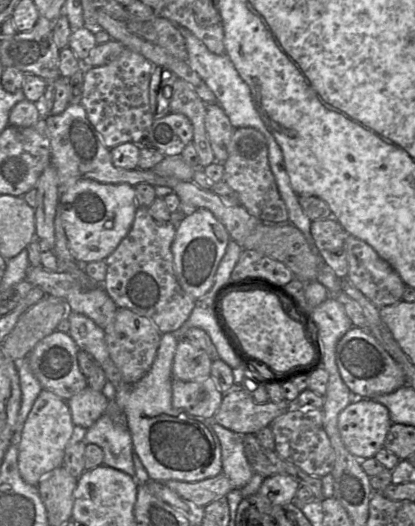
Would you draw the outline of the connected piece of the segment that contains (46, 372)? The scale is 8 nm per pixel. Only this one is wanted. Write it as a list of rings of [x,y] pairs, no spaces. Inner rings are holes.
[[[57,330],[40,340],[26,356],[30,369],[44,390],[51,391],[59,398],[68,401],[88,386],[87,378],[79,368],[77,354],[79,348],[68,333]]]

